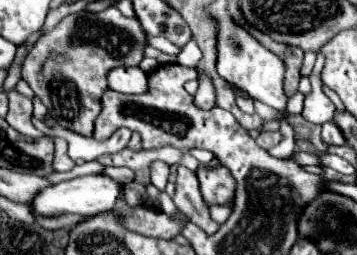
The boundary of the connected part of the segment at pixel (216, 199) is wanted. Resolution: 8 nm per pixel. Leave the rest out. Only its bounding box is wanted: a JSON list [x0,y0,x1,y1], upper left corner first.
[196,164,236,204]

